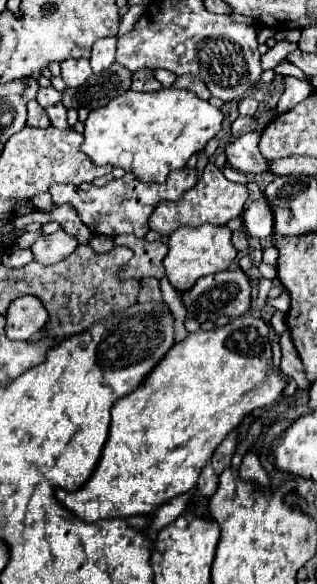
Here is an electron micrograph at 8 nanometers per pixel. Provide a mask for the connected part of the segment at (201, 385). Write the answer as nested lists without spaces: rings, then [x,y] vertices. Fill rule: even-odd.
[[[243,314],[223,328],[189,334],[185,340],[177,342],[159,364],[155,364],[135,392],[119,398],[113,404],[109,438],[91,478],[77,492],[57,488],[55,498],[69,512],[87,522],[153,514],[171,498],[191,490],[201,468],[207,464],[225,436],[235,430],[239,422],[255,408],[273,404],[283,392],[285,384],[287,378],[277,374],[271,362],[269,324],[259,316]]]

